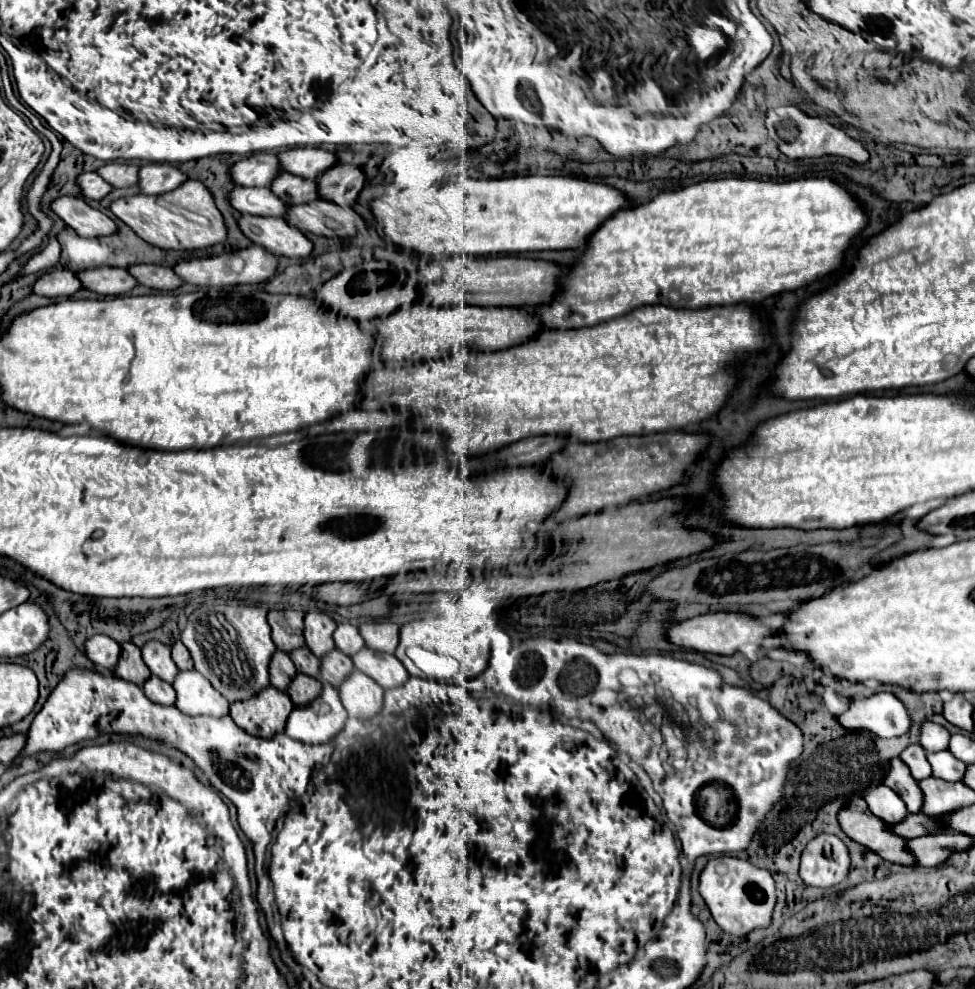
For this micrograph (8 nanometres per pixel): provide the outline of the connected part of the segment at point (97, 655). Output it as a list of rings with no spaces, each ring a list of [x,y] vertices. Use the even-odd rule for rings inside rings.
[[[94,635],[84,643],[84,653],[98,669],[114,669],[120,657],[120,645],[110,641],[110,637]]]

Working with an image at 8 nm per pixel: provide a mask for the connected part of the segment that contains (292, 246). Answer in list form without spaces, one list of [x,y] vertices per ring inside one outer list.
[[[242,215],[238,229],[256,245],[264,247],[272,255],[284,255],[302,259],[312,253],[312,241],[298,229],[288,225],[284,217],[256,217]]]

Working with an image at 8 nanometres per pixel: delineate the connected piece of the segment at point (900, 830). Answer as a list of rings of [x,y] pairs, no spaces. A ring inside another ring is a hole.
[[[910,813],[904,821],[890,825],[890,831],[898,837],[904,837],[904,839],[928,835],[928,833],[934,833],[936,829],[940,829],[940,821],[936,817],[928,817],[924,813],[916,813],[916,815]]]

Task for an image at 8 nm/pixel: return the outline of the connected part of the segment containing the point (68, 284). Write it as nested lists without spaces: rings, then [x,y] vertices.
[[[52,269],[38,277],[38,281],[32,287],[32,293],[42,297],[70,297],[78,289],[82,289],[76,275],[68,269]]]

